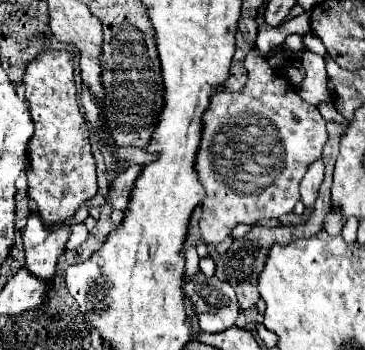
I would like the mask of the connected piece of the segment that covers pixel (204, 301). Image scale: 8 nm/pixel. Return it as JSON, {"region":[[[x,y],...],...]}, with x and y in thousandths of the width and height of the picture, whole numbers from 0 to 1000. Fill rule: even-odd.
{"region":[[[540,774],[529,797],[507,797],[501,837],[540,883],[545,934],[562,951],[605,951],[638,934],[655,871],[638,820],[622,803],[605,803],[595,786],[562,791],[556,774]]]}

